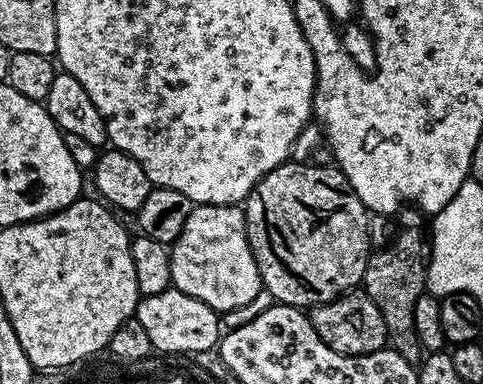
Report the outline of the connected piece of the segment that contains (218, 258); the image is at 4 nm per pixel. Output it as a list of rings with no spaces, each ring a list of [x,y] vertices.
[[[206,203],[194,206],[183,233],[171,245],[173,287],[203,301],[211,310],[224,313],[247,305],[262,291],[255,257],[245,232],[245,213],[240,206]]]

